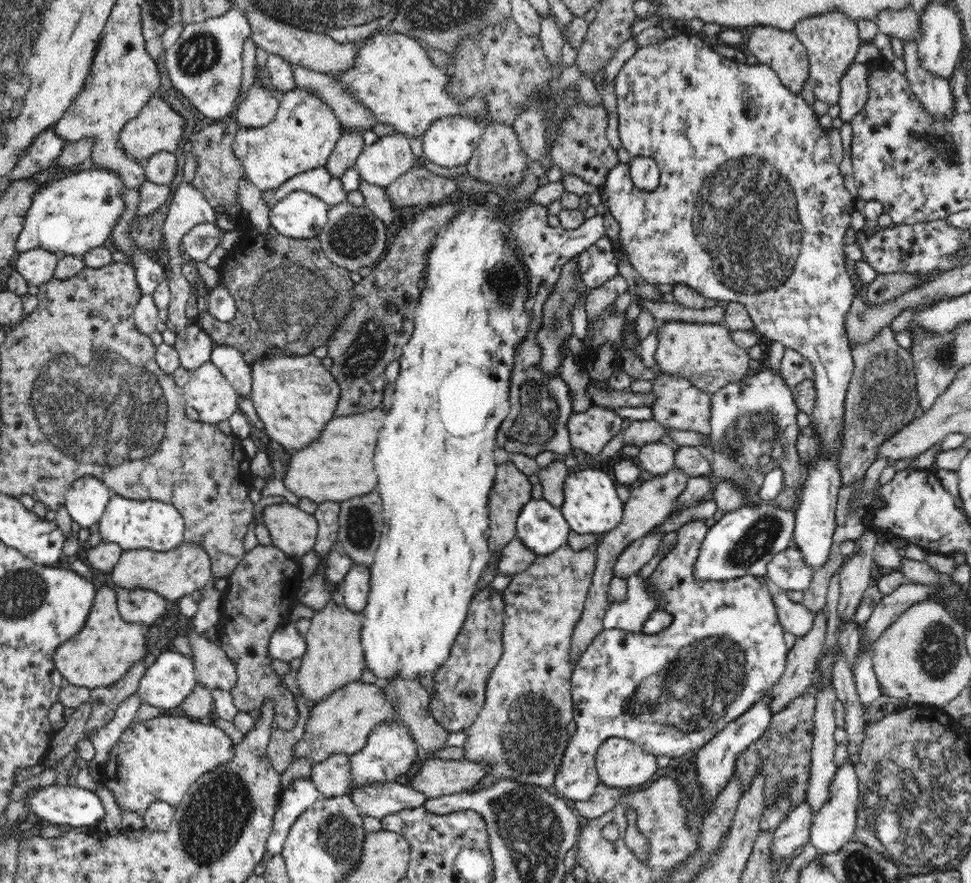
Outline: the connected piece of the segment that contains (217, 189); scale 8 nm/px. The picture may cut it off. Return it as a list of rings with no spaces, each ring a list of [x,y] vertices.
[[[233,120],[214,122],[189,136],[193,151],[196,156],[196,174],[194,174],[193,185],[205,196],[210,206],[216,208],[220,204],[238,202],[238,180],[244,176],[244,167],[239,158],[234,154],[232,145],[239,125]]]

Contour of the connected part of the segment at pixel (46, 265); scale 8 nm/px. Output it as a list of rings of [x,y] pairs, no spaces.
[[[36,248],[19,253],[12,266],[13,270],[18,271],[29,285],[39,287],[52,280],[56,262],[58,262],[57,254]]]

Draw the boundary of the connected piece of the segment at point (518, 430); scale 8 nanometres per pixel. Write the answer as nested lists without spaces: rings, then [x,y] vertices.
[[[544,282],[532,298],[531,308],[533,308],[534,318],[526,340],[517,346],[515,367],[511,374],[511,411],[496,435],[498,446],[504,448],[504,450],[511,454],[526,454],[526,457],[531,458],[535,458],[537,454],[542,452],[558,454],[572,452],[566,422],[568,422],[568,416],[573,411],[566,383],[562,381],[560,376],[548,377],[548,375],[544,375],[542,371],[538,371],[534,367],[536,362],[540,362],[540,347],[534,341],[534,334],[536,334],[538,326],[542,323],[540,321],[542,306],[544,306],[550,292],[551,287]]]

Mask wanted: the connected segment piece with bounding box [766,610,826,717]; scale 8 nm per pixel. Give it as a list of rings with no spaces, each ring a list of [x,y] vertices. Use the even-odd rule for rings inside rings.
[[[822,610],[816,613],[814,624],[807,635],[795,640],[794,647],[788,651],[784,672],[770,690],[770,702],[766,707],[772,717],[812,685],[816,658],[826,638],[826,616]]]

